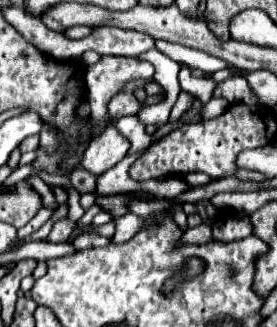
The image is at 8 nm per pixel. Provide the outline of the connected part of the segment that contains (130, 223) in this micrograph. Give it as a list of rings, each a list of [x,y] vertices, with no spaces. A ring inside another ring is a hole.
[[[126,214],[122,218],[116,218],[116,234],[112,237],[112,243],[124,243],[136,236],[142,228],[146,228],[146,220],[142,216]]]

